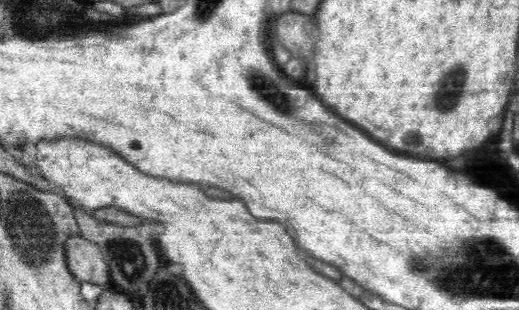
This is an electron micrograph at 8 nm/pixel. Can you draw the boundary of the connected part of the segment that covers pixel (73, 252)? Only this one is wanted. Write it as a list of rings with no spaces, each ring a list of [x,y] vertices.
[[[78,237],[67,240],[67,265],[80,283],[89,282],[109,286],[114,277],[100,249],[90,241]]]

